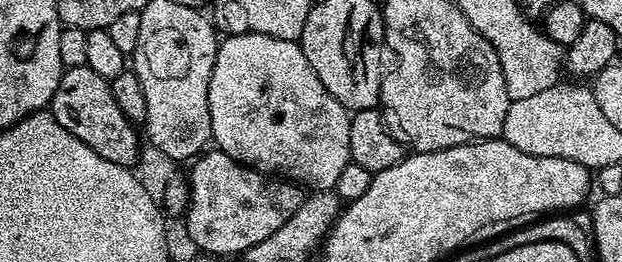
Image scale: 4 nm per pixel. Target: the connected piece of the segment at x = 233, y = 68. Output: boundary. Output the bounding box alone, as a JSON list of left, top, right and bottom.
[208,33,351,191]

